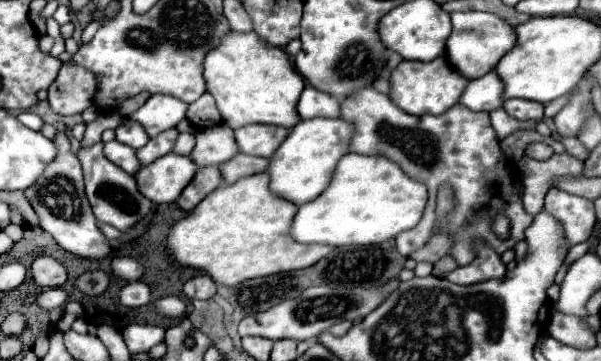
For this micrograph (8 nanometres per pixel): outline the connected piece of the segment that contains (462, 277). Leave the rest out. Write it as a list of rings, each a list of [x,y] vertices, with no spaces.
[[[476,244],[476,260],[472,260],[468,266],[458,266],[446,278],[454,284],[470,286],[484,280],[498,280],[506,272],[507,268],[502,264],[500,256],[488,244]]]

